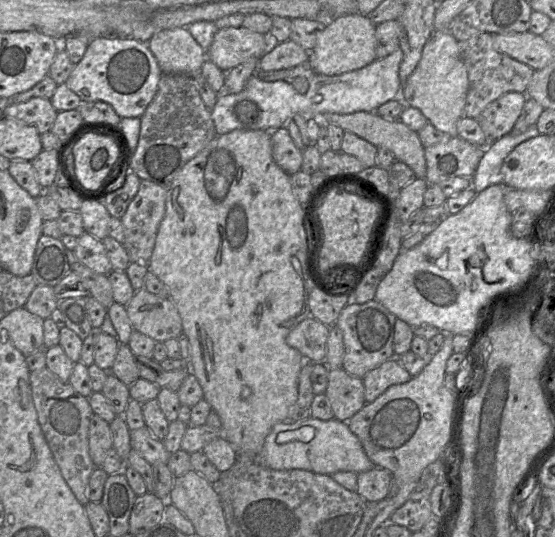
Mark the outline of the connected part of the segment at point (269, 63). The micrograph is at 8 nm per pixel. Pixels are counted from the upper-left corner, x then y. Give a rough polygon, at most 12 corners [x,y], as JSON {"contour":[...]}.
{"contour":[[294,41],[270,45],[258,70],[304,64],[309,52]]}

